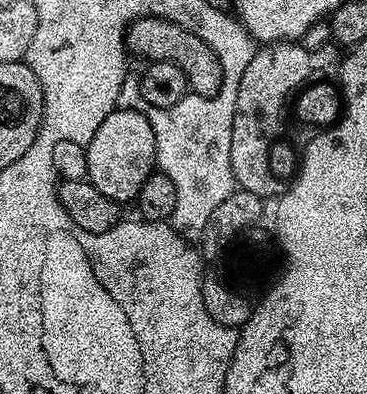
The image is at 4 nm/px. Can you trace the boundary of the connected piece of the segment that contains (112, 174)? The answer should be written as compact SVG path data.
M115 108L109 112L105 120L94 133L94 138L86 145L88 152L87 181L102 192L102 196L110 196L110 200L121 204L131 203L136 193L154 172L156 166L154 131L150 120L142 111L121 110Z

